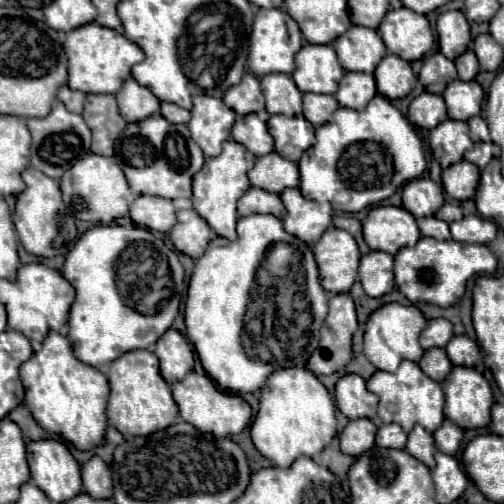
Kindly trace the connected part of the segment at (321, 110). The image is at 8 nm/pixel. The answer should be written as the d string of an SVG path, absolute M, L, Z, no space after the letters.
M304 94L304 116L312 122L312 126L330 122L338 106L340 104L330 94Z

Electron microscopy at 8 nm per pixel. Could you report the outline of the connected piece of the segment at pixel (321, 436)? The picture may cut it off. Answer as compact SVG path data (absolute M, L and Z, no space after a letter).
M306 368L276 370L260 390L260 410L250 428L256 450L278 468L288 468L296 458L314 458L336 434L336 408L324 384Z

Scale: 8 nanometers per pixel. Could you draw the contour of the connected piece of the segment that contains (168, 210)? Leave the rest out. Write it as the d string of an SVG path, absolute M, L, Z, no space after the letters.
M138 196L130 206L130 218L138 226L146 226L156 232L170 232L176 224L176 208L168 198Z

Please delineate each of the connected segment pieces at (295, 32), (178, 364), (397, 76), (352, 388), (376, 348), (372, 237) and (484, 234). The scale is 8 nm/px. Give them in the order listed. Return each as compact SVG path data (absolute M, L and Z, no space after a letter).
M260 8L256 10L254 28L250 34L250 54L248 54L248 70L258 78L270 72L292 74L294 72L294 54L302 46L302 32L298 24L282 10L276 8Z
M170 328L154 346L154 354L160 360L162 378L172 384L184 378L194 368L194 354L186 342L186 338Z
M388 54L380 60L380 66L374 70L374 78L378 94L384 94L390 100L408 96L416 84L416 76L410 64L394 54Z
M346 374L338 380L336 384L336 404L340 412L354 420L354 418L368 418L368 420L378 420L376 406L378 398L376 394L368 392L366 380L356 376L356 374Z
M396 302L392 304L384 304L382 308L378 308L368 324L366 324L366 332L364 332L364 352L368 356L368 360L378 368L378 370L386 370L386 372L396 372L402 360L412 360L418 362L424 354L418 336L420 330L424 330L426 326L426 318L422 316L422 312L414 306L400 306Z
M376 206L364 220L364 240L370 250L396 254L404 246L414 246L420 240L420 230L414 216L396 206Z
M464 216L460 222L450 224L452 238L456 242L478 242L488 244L496 238L496 226L492 220L484 220L480 216Z

